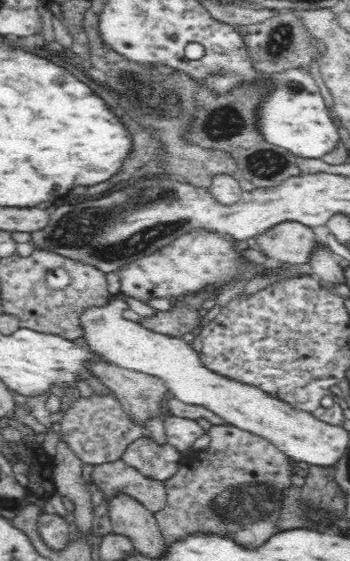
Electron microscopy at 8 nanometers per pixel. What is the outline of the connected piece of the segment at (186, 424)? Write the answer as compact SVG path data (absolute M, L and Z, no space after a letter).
M169 416L164 419L164 423L168 445L179 454L189 451L194 441L206 433L195 419Z

